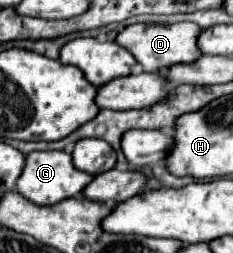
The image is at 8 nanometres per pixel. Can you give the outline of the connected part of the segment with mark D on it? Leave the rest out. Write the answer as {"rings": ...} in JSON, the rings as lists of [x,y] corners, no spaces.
{"rings":[[[178,22],[178,24],[130,24],[122,32],[118,32],[116,42],[124,46],[134,58],[142,64],[144,72],[160,72],[168,70],[172,64],[180,62],[194,62],[200,58],[200,50],[196,46],[196,38],[200,28],[192,22]]]}

